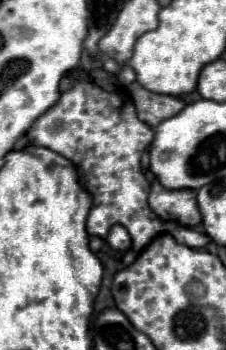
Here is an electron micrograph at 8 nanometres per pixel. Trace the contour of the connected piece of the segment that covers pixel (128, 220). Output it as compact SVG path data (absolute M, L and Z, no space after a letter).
M74 79L72 87L62 93L60 101L50 111L46 111L28 131L28 143L30 145L40 145L40 147L52 149L52 151L60 153L62 157L66 157L68 161L72 161L76 165L80 185L92 195L92 209L90 209L88 221L86 221L88 235L96 235L96 237L104 239L108 235L110 227L120 223L130 231L134 251L144 249L158 233L172 233L178 243L184 243L188 247L196 247L196 249L204 247L206 243L210 243L210 239L204 233L196 233L192 229L178 227L172 221L164 223L148 207L150 185L148 185L146 177L140 171L140 155L152 143L152 137L154 137L154 131L144 121L140 121L136 117L136 109L134 109L134 105L132 105L132 101L126 93L104 91L102 87L98 87L98 85L94 85L92 81L86 81L86 79Z

